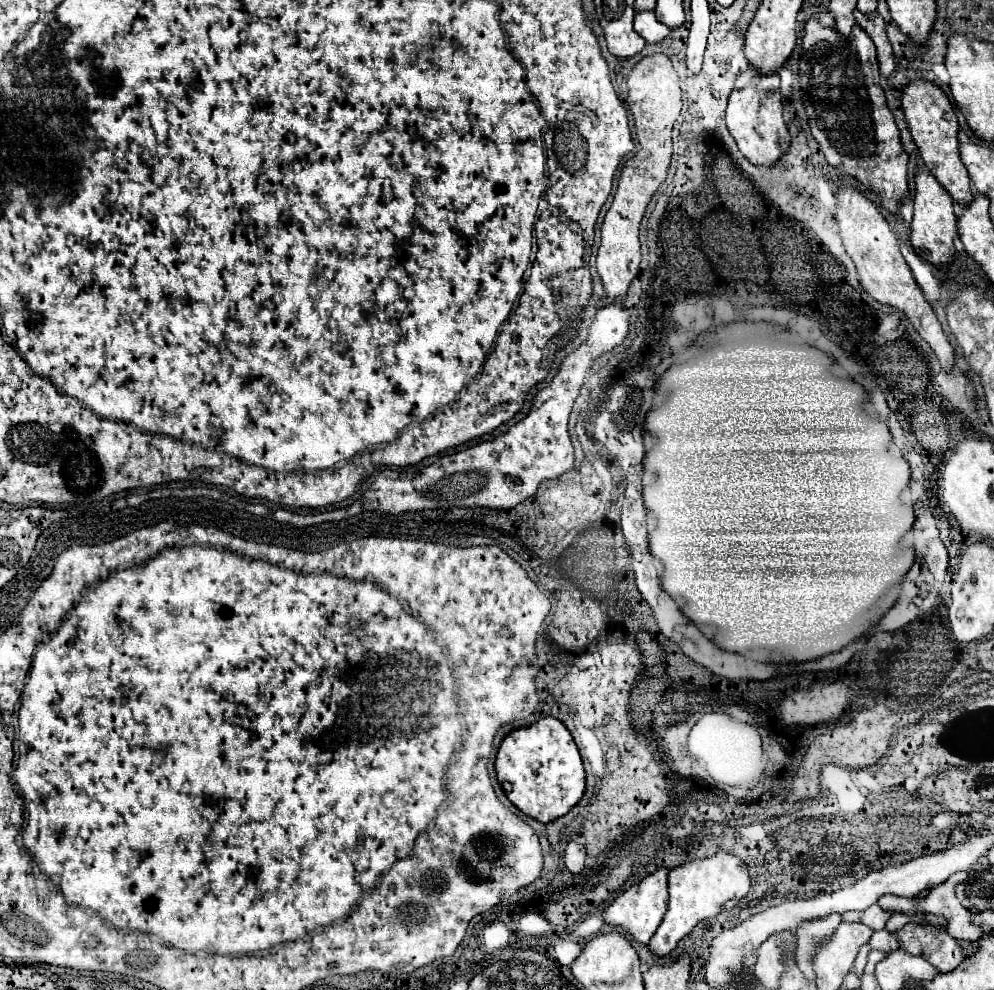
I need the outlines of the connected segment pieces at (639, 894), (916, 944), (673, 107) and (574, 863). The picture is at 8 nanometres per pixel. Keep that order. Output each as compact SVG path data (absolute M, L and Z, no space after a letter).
M659 868L657 872L649 874L637 886L631 886L629 890L625 890L615 902L611 902L603 910L603 920L611 926L621 926L635 942L649 944L651 936L663 922L665 912L667 912L667 870Z
M907 924L899 932L895 932L903 950L913 956L923 956L931 962L940 973L947 973L959 966L967 956L963 948L969 944L967 940L951 938L943 928L931 928L923 924Z
M653 54L633 66L629 80L627 106L635 120L639 152L625 164L613 204L601 226L601 246L597 270L605 286L605 302L621 302L631 280L639 274L639 224L655 190L665 182L671 162L671 130L681 112L681 88L677 72L665 54Z
M567 842L567 848L565 848L565 866L569 868L569 872L573 874L581 874L581 870L585 868L585 846L583 844L577 844L577 842Z

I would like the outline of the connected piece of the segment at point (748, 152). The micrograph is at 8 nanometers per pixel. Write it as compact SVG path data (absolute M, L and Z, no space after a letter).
M747 68L737 76L735 90L729 96L727 128L737 142L741 154L757 166L773 166L789 150L789 130L783 120L783 104L779 94L779 76L763 76L753 68Z

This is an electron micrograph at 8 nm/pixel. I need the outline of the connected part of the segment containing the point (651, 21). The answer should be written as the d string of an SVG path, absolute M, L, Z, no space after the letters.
M639 12L635 16L635 32L643 36L647 44L653 44L653 42L661 42L663 38L667 38L671 30L665 24L661 24L653 12Z

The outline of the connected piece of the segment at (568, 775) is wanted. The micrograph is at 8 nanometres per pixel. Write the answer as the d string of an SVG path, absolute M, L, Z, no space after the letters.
M553 716L507 734L497 752L495 768L507 798L523 814L539 822L553 822L565 816L585 792L585 772L577 744L565 724Z

